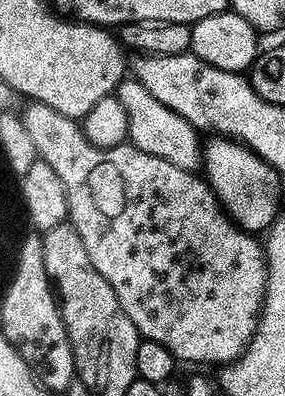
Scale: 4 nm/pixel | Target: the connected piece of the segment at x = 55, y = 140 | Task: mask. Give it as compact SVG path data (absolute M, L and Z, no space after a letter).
M30 100L25 110L20 110L19 116L23 127L27 127L27 135L31 143L35 143L38 158L53 168L55 175L63 182L63 191L67 191L67 207L69 208L68 224L79 231L79 239L83 239L83 247L87 247L87 255L91 263L95 263L95 271L111 283L111 291L119 299L123 311L127 311L127 319L135 323L138 334L146 341L163 343L167 351L178 361L194 361L197 365L217 365L224 367L237 360L241 352L249 346L249 341L255 335L257 322L261 319L261 308L265 306L265 284L267 283L268 267L265 265L264 244L254 234L240 229L228 213L217 202L209 182L196 172L175 167L175 163L167 163L167 159L159 159L155 155L147 155L147 151L139 151L132 143L116 145L110 149L100 149L90 143L84 128L74 118L55 111L55 107L47 107L47 103Z

